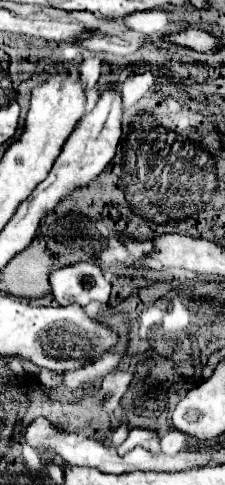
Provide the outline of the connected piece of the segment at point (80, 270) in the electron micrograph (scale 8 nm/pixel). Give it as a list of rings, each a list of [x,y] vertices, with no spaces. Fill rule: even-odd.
[[[76,262],[54,270],[50,286],[52,296],[60,306],[68,306],[72,302],[86,306],[92,300],[104,304],[110,296],[110,282],[102,276],[100,266],[92,262]]]

